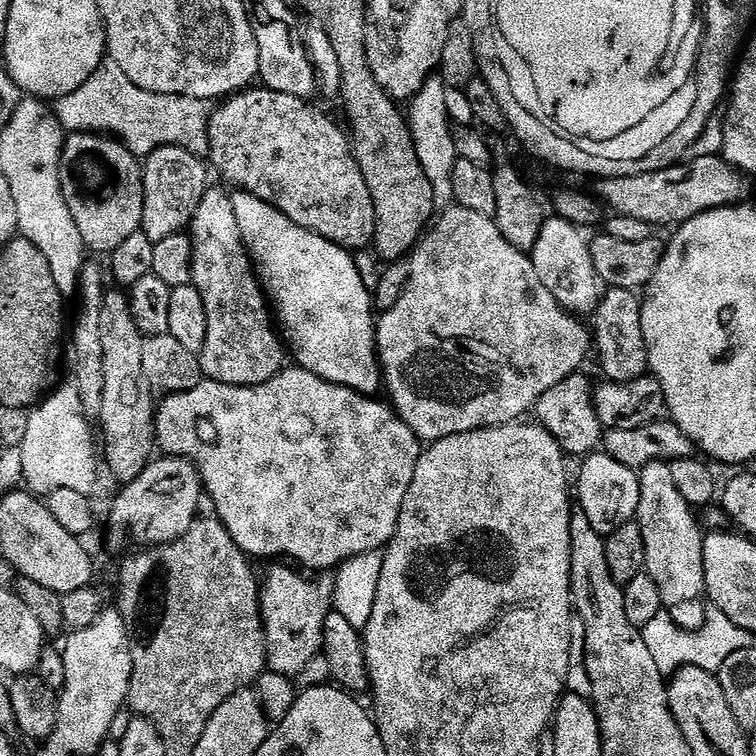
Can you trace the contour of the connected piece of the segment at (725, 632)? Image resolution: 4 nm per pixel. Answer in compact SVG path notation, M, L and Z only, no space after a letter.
M661 610L660 613L643 628L644 641L650 650L650 655L654 657L654 662L658 665L658 670L665 674L671 674L685 666L698 666L702 670L716 674L719 673L722 662L730 658L743 648L751 648L754 644L753 633L742 630L726 614L712 610L704 620L704 625L697 632L687 632L684 628L679 628L672 621L673 613L668 610Z

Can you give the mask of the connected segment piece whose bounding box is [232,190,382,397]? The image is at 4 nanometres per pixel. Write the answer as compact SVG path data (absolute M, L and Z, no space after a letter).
M236 190L232 201L234 218L238 218L238 230L242 230L258 279L291 351L296 351L295 363L326 382L375 397L382 388L376 354L377 317L372 316L374 296L362 284L355 255L290 222L286 214L254 194Z

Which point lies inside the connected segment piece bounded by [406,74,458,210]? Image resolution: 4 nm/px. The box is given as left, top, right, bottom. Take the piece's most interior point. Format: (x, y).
(431, 128)

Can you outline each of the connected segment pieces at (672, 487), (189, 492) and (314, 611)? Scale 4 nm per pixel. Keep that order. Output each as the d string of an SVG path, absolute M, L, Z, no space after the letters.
M659 460L650 462L645 468L639 469L640 501L636 511L635 523L642 530L642 542L646 542L646 562L644 572L654 578L654 586L662 594L662 602L669 609L677 610L683 604L692 604L699 596L705 595L704 590L704 537L697 513L692 505L678 494L678 485L674 482L671 463Z
M160 456L153 459L138 478L120 491L122 492L113 502L108 518L108 544L116 552L122 551L129 542L140 544L136 546L157 547L176 541L196 522L200 500L204 498L200 472L192 461L184 457Z
M287 563L273 564L276 565L268 573L263 573L260 586L260 617L264 623L264 641L268 647L267 667L280 675L296 678L299 672L311 666L316 655L321 655L324 647L323 624L330 611L334 580L331 575L324 574L315 584L303 576L303 571Z

